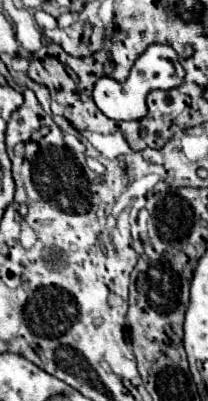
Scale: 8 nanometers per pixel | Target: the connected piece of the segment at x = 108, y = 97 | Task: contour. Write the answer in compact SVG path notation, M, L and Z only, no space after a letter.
M152 45L148 47L134 63L134 67L130 69L128 79L121 84L121 89L113 89L113 79L108 76L100 78L94 87L94 101L98 105L98 109L116 121L128 121L128 119L142 119L146 115L146 95L154 89L164 89L164 87L176 87L180 85L184 79L184 69L176 59L176 53L172 47L168 45Z

